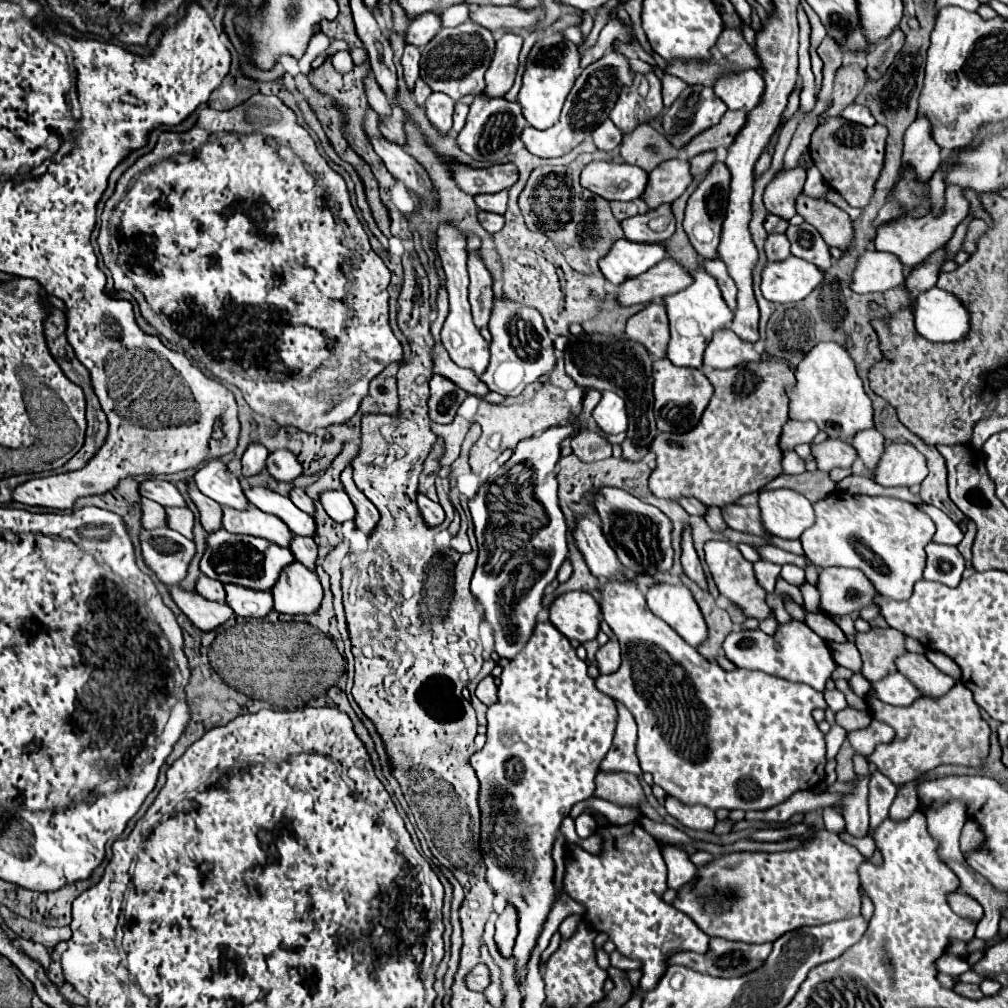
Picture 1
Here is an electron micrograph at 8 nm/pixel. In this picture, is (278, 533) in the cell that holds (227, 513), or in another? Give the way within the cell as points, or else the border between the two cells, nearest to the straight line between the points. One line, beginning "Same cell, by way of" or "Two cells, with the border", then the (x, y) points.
Same cell, by way of (245, 518)

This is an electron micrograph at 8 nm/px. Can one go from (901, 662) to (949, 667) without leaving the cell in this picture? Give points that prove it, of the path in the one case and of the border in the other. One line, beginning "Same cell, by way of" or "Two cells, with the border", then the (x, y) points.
Two cells, with the border (924, 653), (924, 656), (940, 672), (952, 676), (957, 681)

